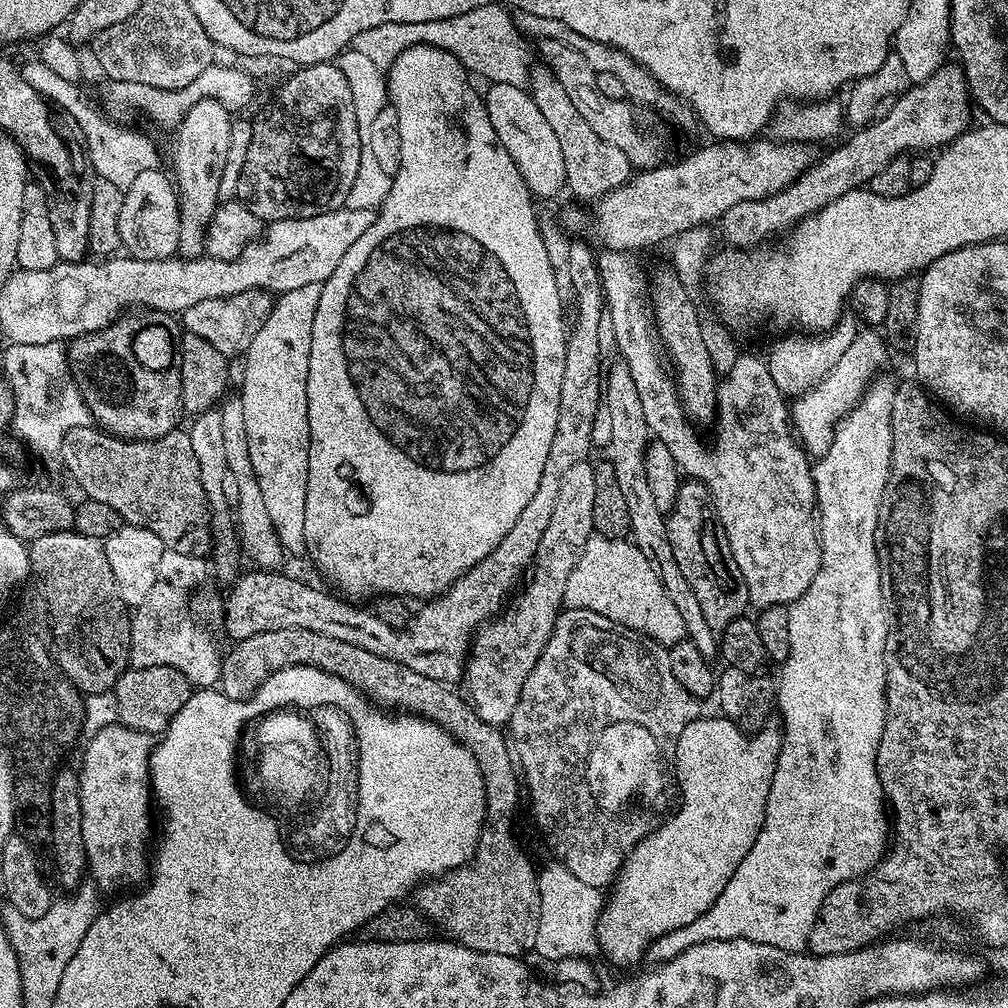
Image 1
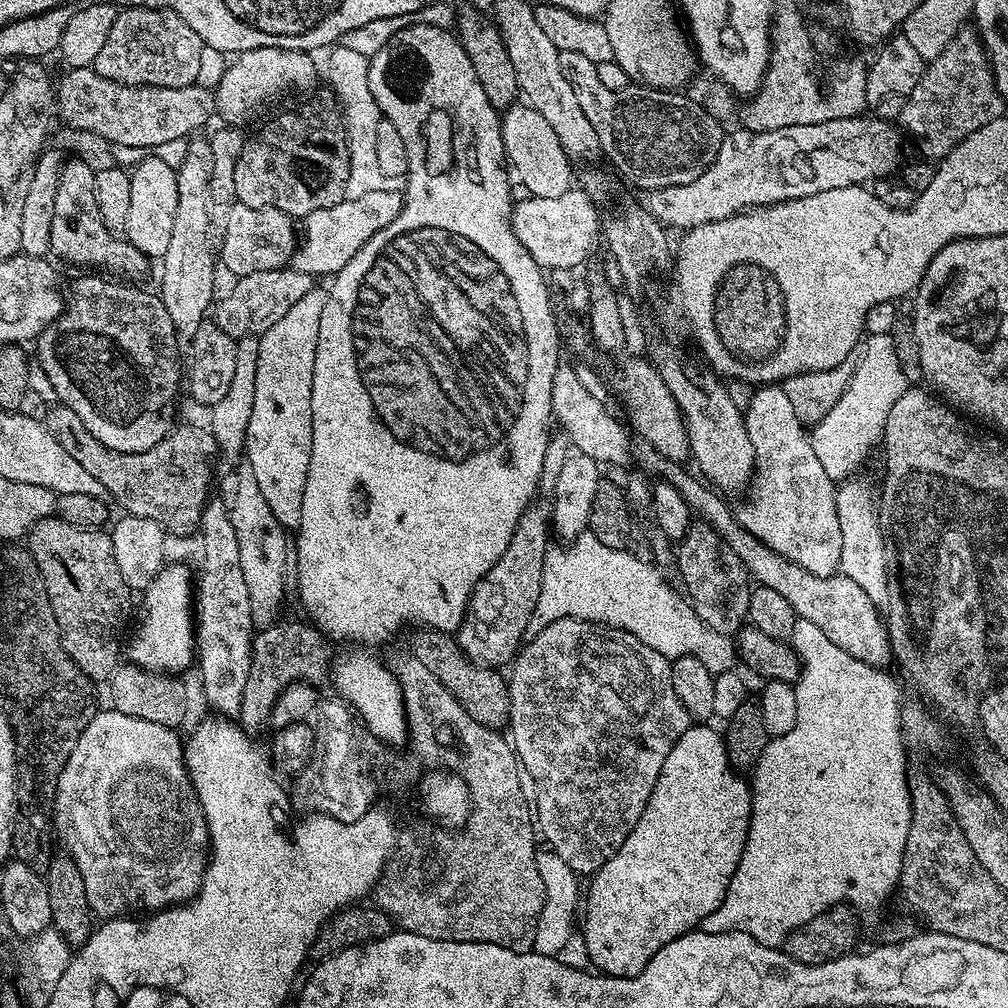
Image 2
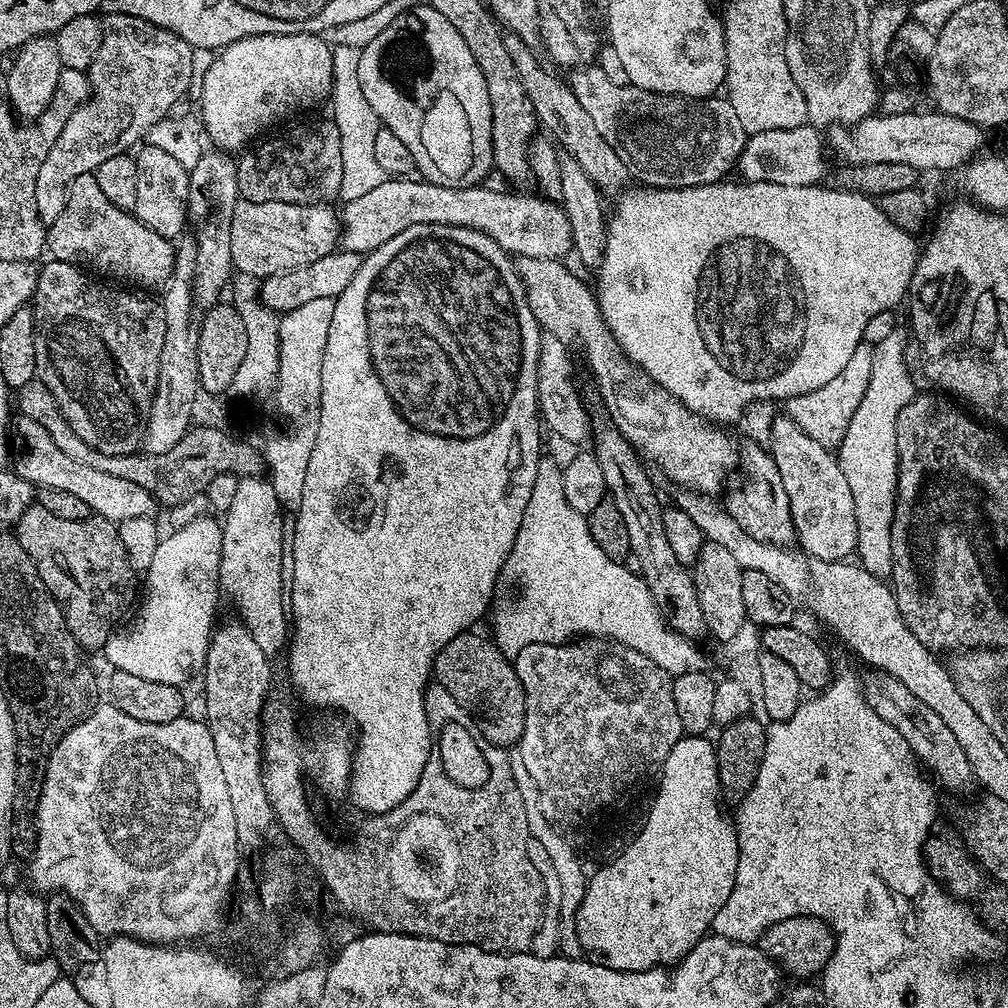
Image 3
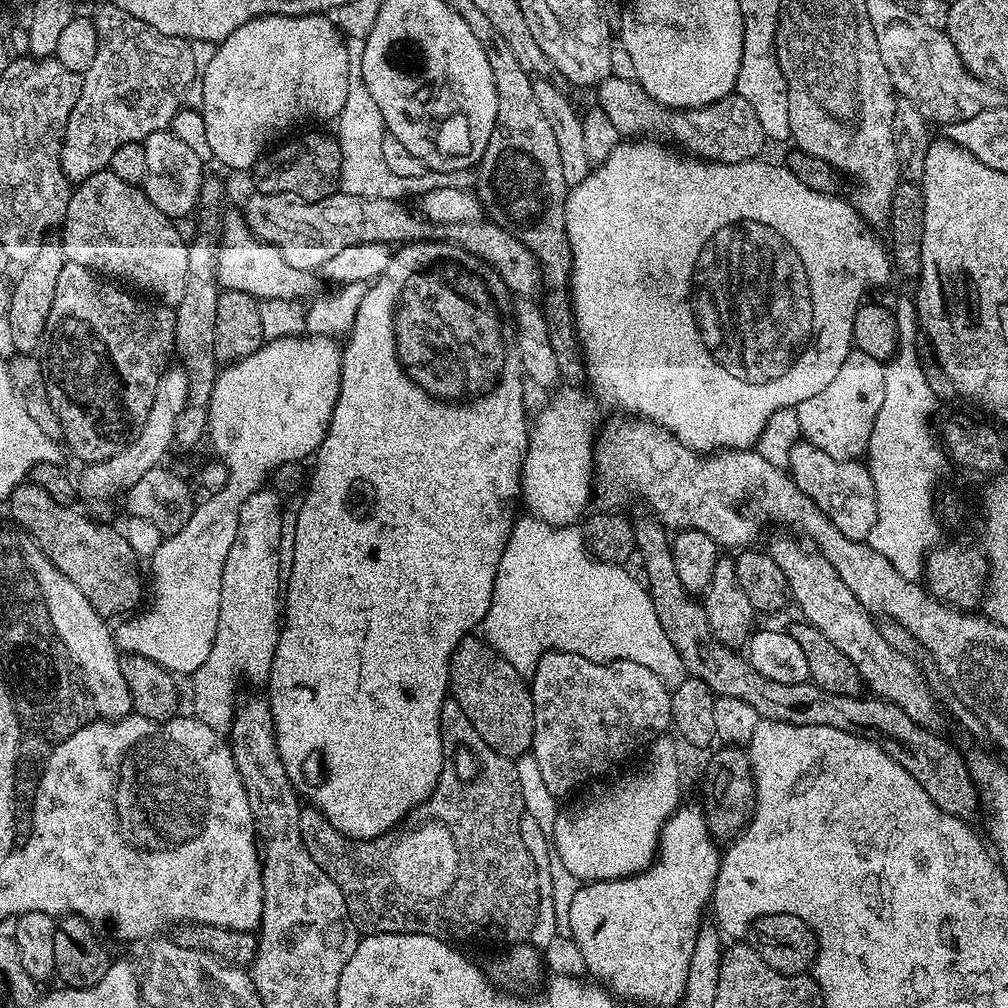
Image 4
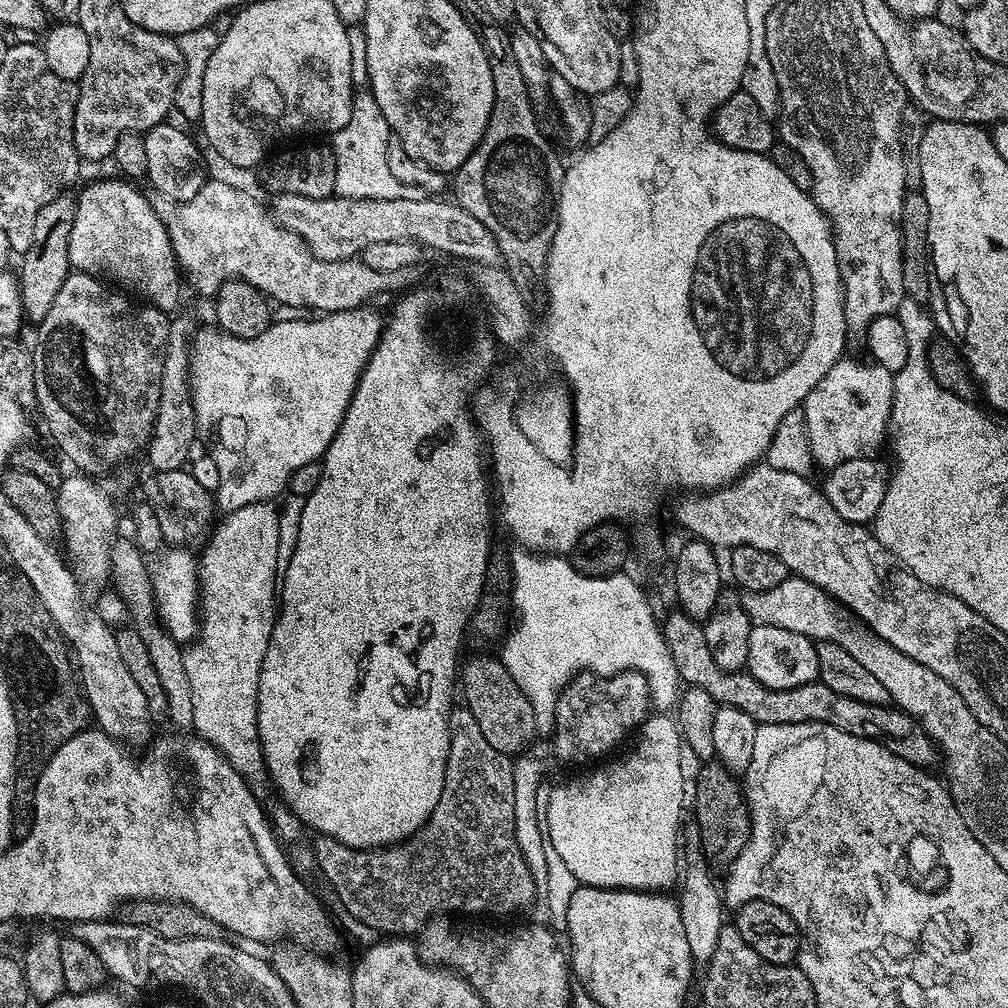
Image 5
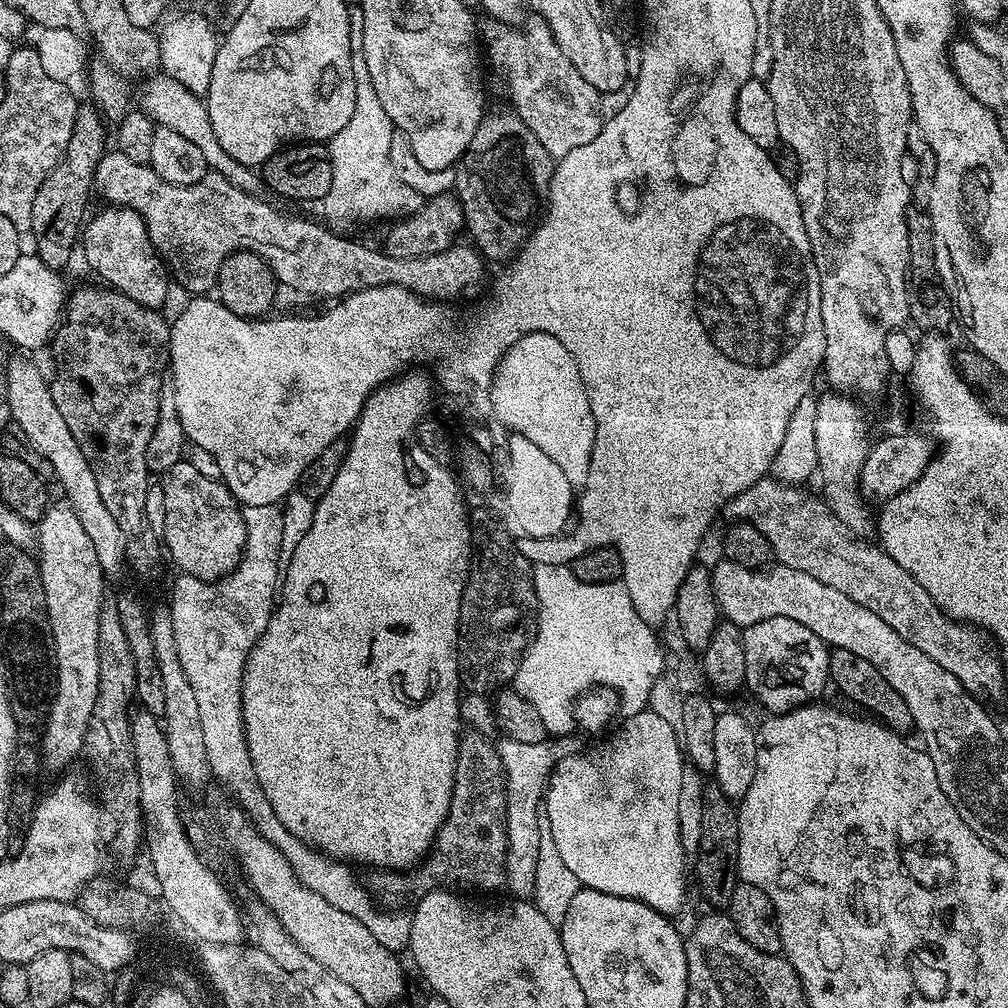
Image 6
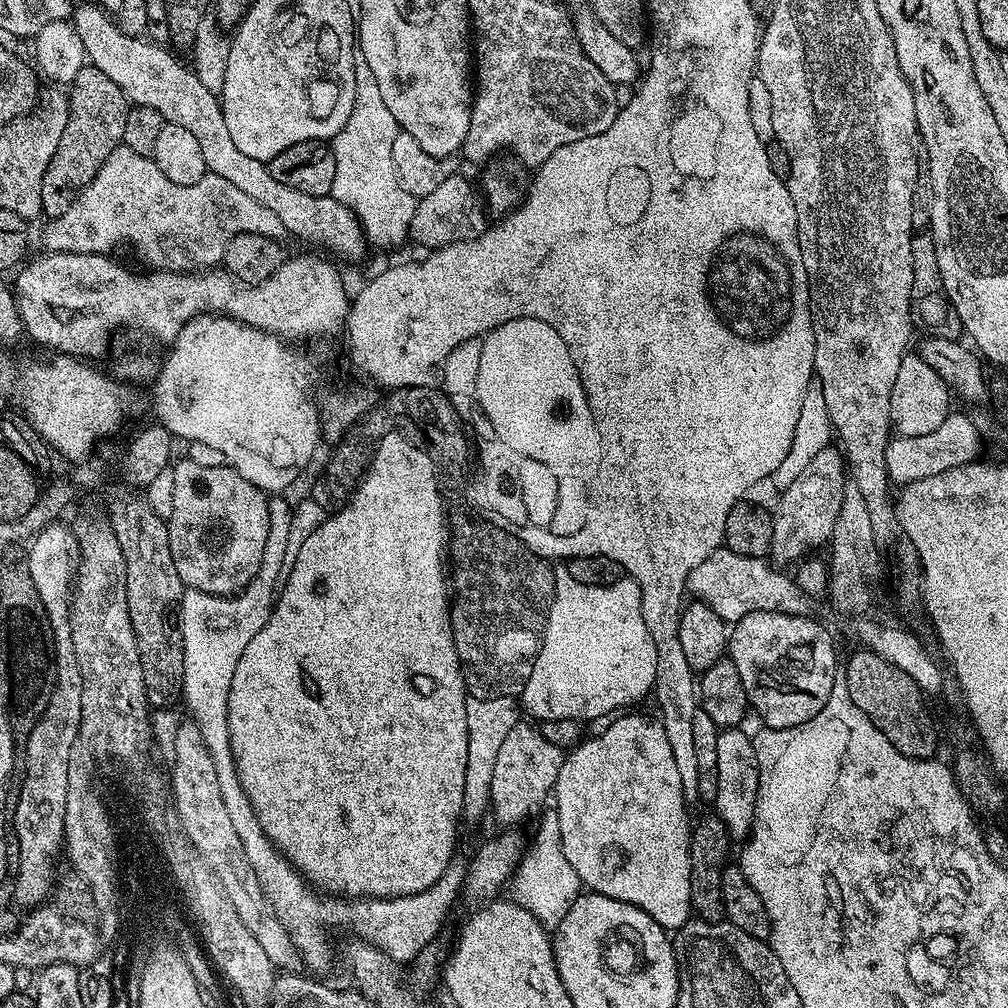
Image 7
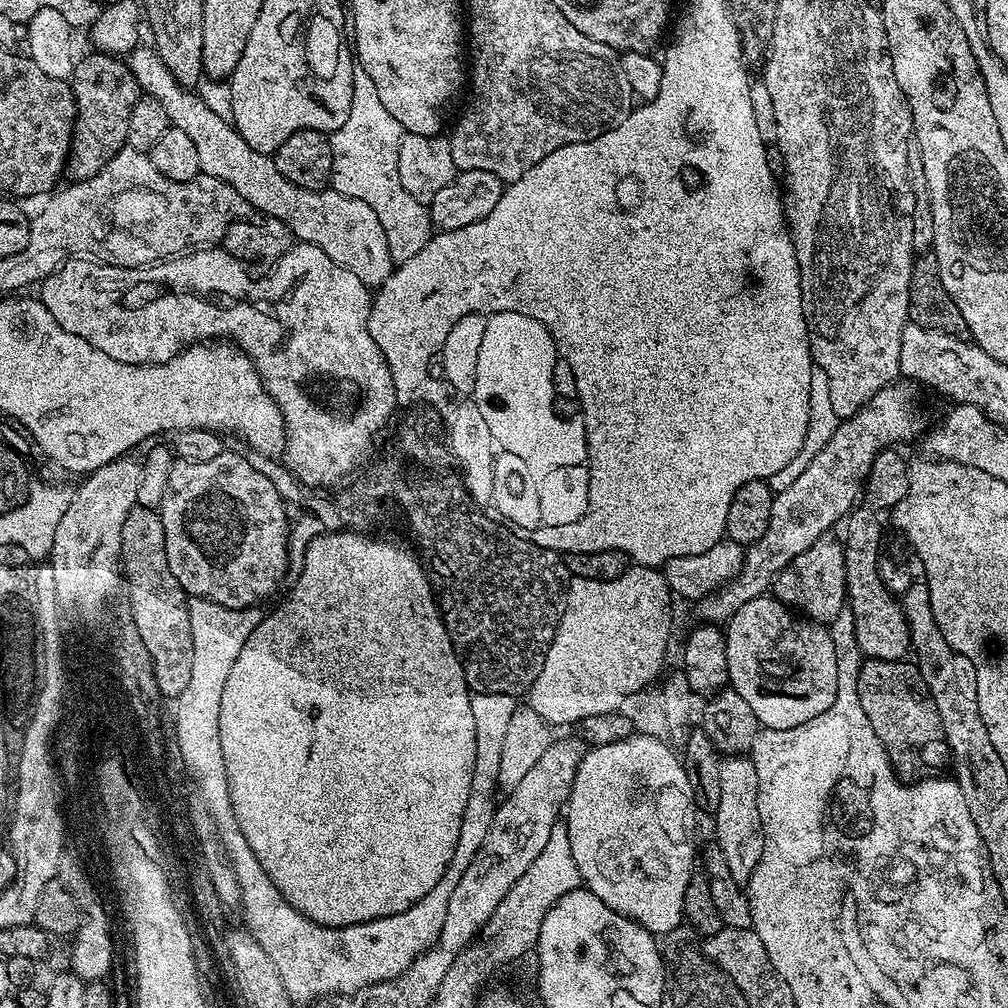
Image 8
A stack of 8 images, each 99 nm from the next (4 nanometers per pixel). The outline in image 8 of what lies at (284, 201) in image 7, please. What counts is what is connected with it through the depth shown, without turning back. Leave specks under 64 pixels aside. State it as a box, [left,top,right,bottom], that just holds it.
[126,46,394,290]

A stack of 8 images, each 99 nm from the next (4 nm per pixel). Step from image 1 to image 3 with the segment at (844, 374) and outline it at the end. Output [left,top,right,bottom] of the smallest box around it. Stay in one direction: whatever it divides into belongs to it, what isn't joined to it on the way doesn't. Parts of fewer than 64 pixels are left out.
[838,330,917,576]

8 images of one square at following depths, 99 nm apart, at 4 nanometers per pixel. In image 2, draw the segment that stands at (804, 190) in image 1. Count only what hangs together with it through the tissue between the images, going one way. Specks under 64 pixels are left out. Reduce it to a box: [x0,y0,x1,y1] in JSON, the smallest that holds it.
[899,30,1006,162]

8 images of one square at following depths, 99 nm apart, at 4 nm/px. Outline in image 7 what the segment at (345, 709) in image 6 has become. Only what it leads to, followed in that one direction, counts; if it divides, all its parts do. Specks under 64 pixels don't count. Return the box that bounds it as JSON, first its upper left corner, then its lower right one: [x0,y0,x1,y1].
[230,436,468,898]

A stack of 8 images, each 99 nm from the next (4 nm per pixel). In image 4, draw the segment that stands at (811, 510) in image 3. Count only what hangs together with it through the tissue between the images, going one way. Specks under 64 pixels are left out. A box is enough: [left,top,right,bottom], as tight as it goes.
[788,442,876,541]

